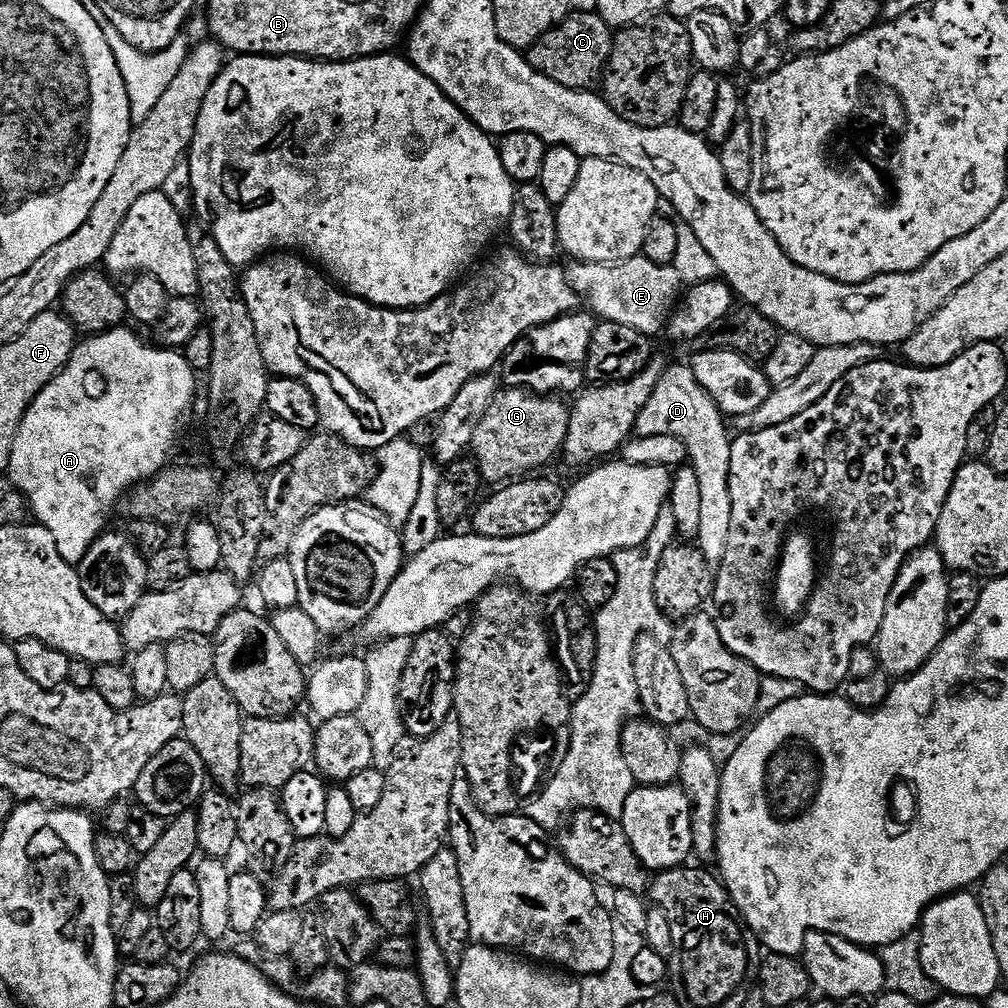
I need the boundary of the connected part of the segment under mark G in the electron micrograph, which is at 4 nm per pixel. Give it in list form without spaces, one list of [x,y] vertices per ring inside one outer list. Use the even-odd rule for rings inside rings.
[[[505,387],[496,393],[474,430],[470,447],[485,481],[508,482],[535,473],[535,468],[561,455],[571,414],[569,405],[560,400],[563,399],[559,395],[530,392],[526,388]]]

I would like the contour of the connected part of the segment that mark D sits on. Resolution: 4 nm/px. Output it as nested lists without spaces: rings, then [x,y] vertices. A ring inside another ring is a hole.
[[[686,364],[668,366],[663,371],[648,402],[638,414],[635,426],[635,433],[639,436],[650,437],[658,434],[677,436],[685,441],[693,455],[708,451],[708,466],[701,467],[700,470],[701,517],[695,539],[696,546],[709,566],[717,566],[722,560],[731,521],[729,466],[732,440],[727,431],[729,432],[729,429],[720,408],[708,397],[706,390],[702,390],[702,386],[694,378],[691,367]]]

